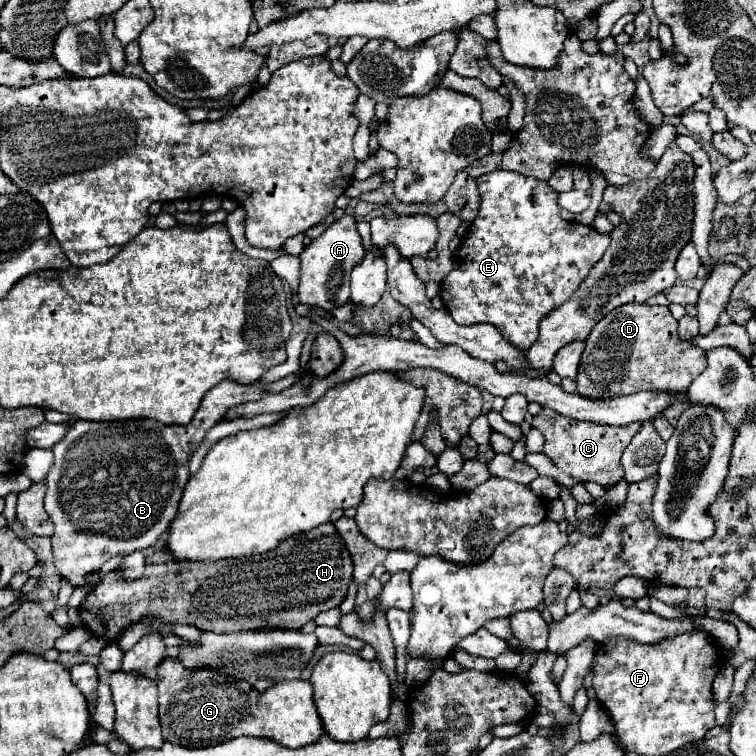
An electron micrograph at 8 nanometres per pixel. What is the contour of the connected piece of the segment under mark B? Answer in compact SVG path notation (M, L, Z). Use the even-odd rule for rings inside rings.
M223 380L207 392L201 408L185 428L169 428L155 418L113 422L77 420L69 428L69 434L53 446L55 464L45 480L45 510L55 524L51 540L59 576L79 586L89 572L99 570L111 556L153 546L177 514L183 488L189 480L189 458L199 448L207 430L227 410L255 402L267 394L259 382L241 384ZM87 432L101 434L87 438Z

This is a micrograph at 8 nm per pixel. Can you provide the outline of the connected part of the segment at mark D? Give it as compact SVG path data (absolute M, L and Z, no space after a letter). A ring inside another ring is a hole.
M627 304L619 306L605 318L601 318L585 340L587 348L581 356L577 374L577 392L587 398L613 398L621 394L633 394L639 390L679 390L685 392L687 386L703 372L707 366L705 352L691 342L683 342L677 334L677 324L667 306L649 304Z

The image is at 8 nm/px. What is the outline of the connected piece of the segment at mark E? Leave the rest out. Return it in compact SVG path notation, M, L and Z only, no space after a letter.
M495 170L479 176L477 186L481 192L481 206L471 222L471 228L453 254L453 270L445 282L441 282L441 300L457 324L489 322L497 326L511 344L521 350L529 350L529 346L537 340L539 320L573 296L589 268L607 250L609 236L591 226L563 220L561 206L557 202L559 194L551 190L547 182L509 170Z

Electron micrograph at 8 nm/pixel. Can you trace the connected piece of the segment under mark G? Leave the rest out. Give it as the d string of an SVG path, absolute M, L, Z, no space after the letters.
M165 658L159 664L157 686L159 686L159 720L163 728L163 738L171 744L179 744L185 748L207 748L237 736L255 736L255 738L277 740L287 748L301 748L315 742L323 734L323 726L313 704L313 688L307 680L299 680L299 678L283 680L283 682L275 682L265 692L257 692L249 682L223 676L215 668L209 666L185 668L179 658Z

